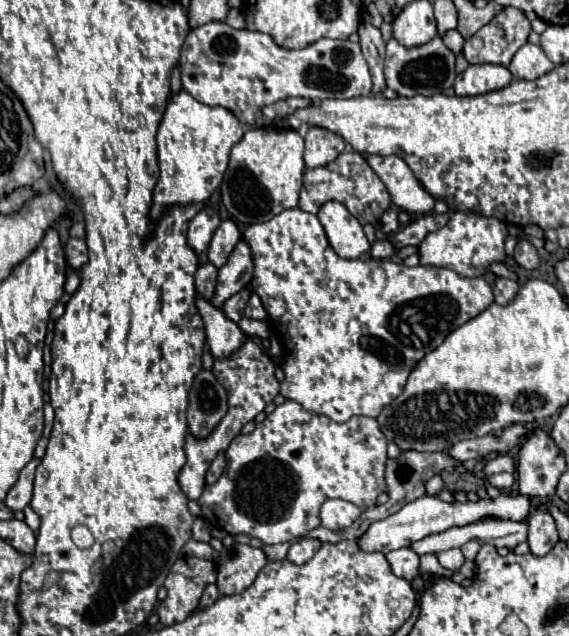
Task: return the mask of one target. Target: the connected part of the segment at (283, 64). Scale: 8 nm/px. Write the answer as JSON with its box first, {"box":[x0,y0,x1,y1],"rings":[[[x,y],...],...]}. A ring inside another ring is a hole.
{"box":[181,22,371,126],"rings":[[[207,22],[193,28],[181,48],[181,82],[183,90],[197,102],[207,106],[221,106],[235,114],[241,124],[253,126],[261,118],[261,106],[285,100],[289,96],[309,98],[311,102],[325,98],[355,98],[371,94],[371,74],[357,42],[321,38],[301,50],[285,50],[273,42],[271,36],[249,30],[235,30],[225,22]]]}

